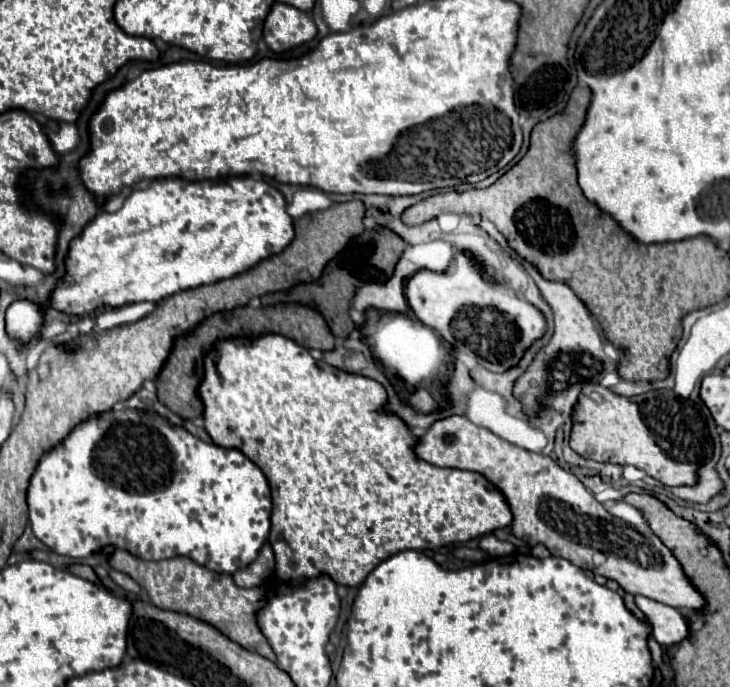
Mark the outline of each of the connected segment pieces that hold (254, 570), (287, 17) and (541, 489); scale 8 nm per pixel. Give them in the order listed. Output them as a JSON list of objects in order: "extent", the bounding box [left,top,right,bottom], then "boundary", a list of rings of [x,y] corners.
[{"extent":[233,546,275,588],"boundary":[[[263,546],[259,558],[247,566],[245,570],[239,570],[233,574],[233,582],[241,588],[253,588],[253,586],[259,586],[259,582],[263,582],[267,576],[271,576],[275,568],[275,560],[273,560],[273,550],[271,546]]]},{"extent":[263,2,317,52],"boundary":[[[273,2],[263,24],[263,40],[273,52],[285,52],[311,38],[315,38],[317,28],[311,16],[295,6]]]},{"extent":[415,416,705,610],"boundary":[[[467,416],[435,420],[425,436],[419,438],[415,454],[435,466],[475,470],[483,474],[497,490],[501,490],[513,512],[513,536],[531,546],[543,544],[551,556],[561,556],[583,570],[615,580],[633,596],[641,594],[681,610],[699,610],[705,606],[705,598],[689,582],[681,564],[651,530],[639,532],[631,526],[617,526],[593,494],[549,456],[523,450],[495,436],[487,428],[473,424]]]}]

